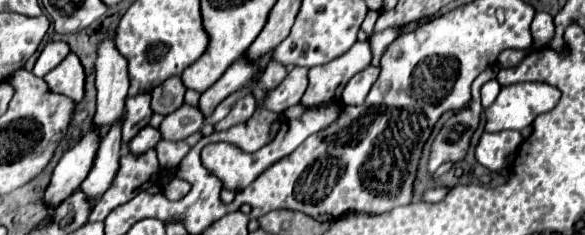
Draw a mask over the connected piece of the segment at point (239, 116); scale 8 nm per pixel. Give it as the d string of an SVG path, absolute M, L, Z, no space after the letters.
M248 94L248 96L240 98L240 100L232 106L232 110L228 112L228 116L226 116L224 120L220 120L220 122L214 126L214 130L228 130L228 128L232 128L232 126L236 126L236 124L248 120L248 118L254 114L254 110L256 110L256 98L254 98L252 94Z

